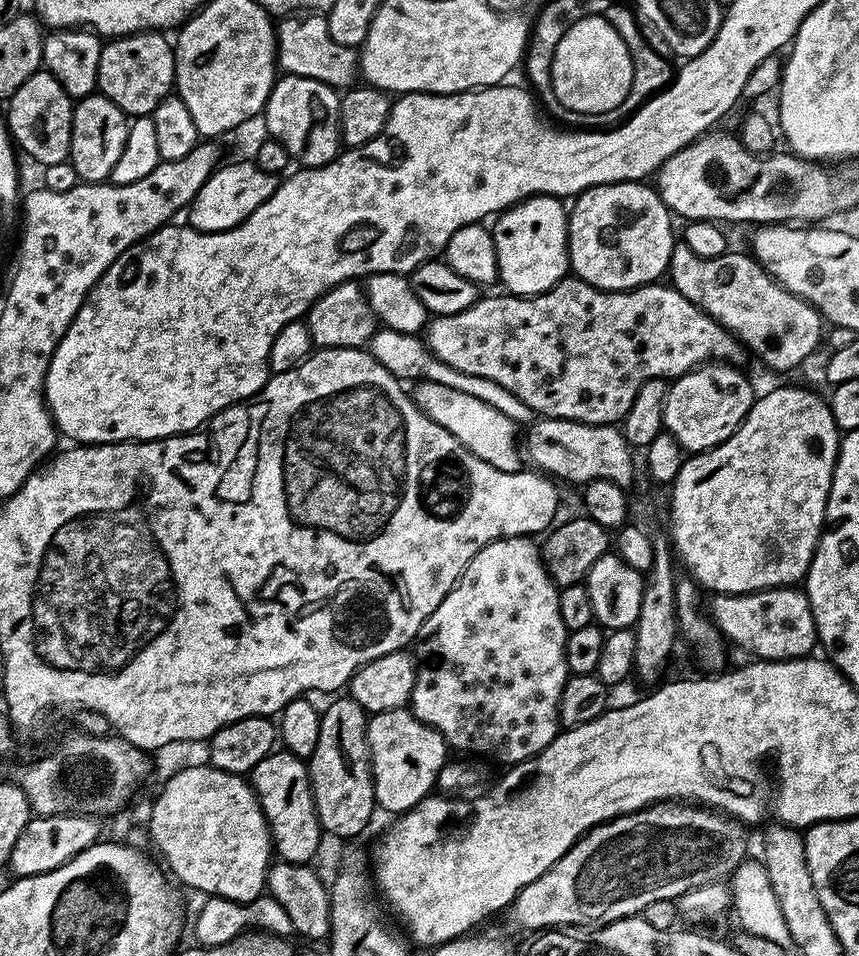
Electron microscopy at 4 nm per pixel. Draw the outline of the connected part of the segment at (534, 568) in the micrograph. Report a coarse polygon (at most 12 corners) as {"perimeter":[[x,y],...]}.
{"perimeter":[[532,536],[466,566],[410,710],[503,766],[561,731],[560,588]]}

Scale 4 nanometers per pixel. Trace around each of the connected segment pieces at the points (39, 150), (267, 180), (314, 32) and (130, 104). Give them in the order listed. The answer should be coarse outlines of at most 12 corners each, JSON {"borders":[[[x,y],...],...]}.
{"borders":[[[36,72],[7,101],[15,147],[69,159],[72,97]],[[251,159],[221,163],[188,205],[200,232],[250,218],[277,177]],[[327,19],[279,21],[276,59],[290,76],[347,90],[358,52],[330,38]],[[163,31],[112,38],[99,95],[129,117],[173,91],[176,53]]]}

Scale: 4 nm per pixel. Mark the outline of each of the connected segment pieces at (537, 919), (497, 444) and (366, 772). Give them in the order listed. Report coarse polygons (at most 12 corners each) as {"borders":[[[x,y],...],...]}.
{"borders":[[[692,802],[590,829],[506,916],[600,928],[731,877],[745,825]],[[415,381],[431,420],[498,470],[521,471],[517,429],[462,390]],[[344,694],[307,757],[320,827],[356,836],[378,805],[368,717]]]}

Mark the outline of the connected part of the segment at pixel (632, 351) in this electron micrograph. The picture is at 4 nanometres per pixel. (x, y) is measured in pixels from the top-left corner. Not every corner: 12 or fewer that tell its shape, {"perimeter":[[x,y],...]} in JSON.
{"perimeter":[[664,282],[432,316],[426,347],[544,418],[616,426],[744,345]]}

